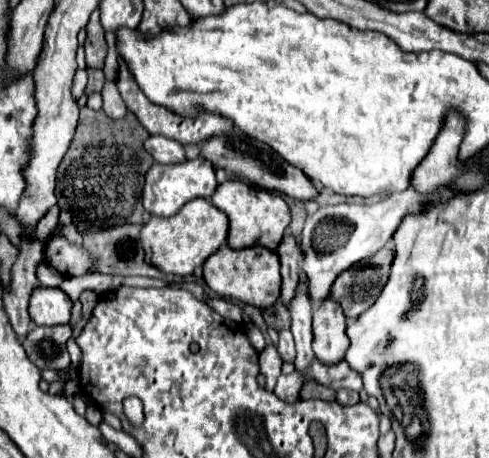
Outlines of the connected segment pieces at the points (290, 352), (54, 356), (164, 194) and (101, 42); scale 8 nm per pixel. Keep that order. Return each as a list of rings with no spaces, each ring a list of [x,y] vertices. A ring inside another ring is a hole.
[[[280,331],[280,343],[278,343],[278,353],[282,361],[294,361],[296,349],[294,349],[294,339],[290,331]]]
[[[70,325],[54,327],[34,327],[24,339],[24,349],[28,359],[40,369],[62,371],[70,365],[70,355],[66,351],[66,341],[72,337]]]
[[[196,157],[178,165],[160,165],[154,163],[146,175],[146,185],[142,191],[142,201],[144,201],[144,209],[150,215],[156,217],[172,217],[176,215],[184,203],[202,197],[202,199],[210,199],[212,193],[216,191],[218,181],[214,175],[214,167],[208,165],[206,159]]]
[[[94,11],[90,15],[86,31],[88,31],[86,41],[84,41],[84,47],[86,47],[86,67],[88,69],[102,69],[106,53],[108,53],[108,45],[106,45],[106,39],[104,39],[104,29],[100,25],[98,11]]]

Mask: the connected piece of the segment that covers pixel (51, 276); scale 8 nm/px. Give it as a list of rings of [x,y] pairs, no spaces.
[[[42,261],[42,263],[38,265],[36,275],[38,275],[38,283],[40,283],[42,287],[58,287],[58,285],[62,283],[62,279],[64,279],[58,271],[54,271],[52,267],[46,267],[46,261]]]

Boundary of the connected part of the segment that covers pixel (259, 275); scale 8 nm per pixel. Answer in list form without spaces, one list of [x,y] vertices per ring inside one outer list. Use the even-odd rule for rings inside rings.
[[[260,245],[248,249],[220,247],[218,253],[208,257],[204,263],[204,281],[218,295],[232,297],[260,309],[268,309],[280,297],[280,261],[276,257],[276,251],[264,249]]]

